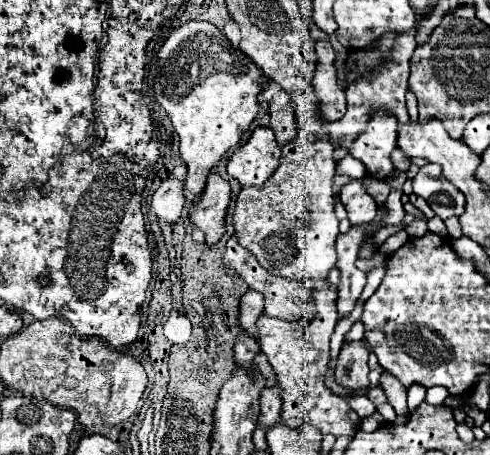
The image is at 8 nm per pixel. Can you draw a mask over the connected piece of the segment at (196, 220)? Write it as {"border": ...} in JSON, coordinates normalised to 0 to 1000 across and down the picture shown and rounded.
{"border":[[[429,380],[412,433],[388,459],[388,486],[416,508],[424,538],[445,534],[461,508],[457,481],[465,451],[469,451],[469,407],[445,380]]]}

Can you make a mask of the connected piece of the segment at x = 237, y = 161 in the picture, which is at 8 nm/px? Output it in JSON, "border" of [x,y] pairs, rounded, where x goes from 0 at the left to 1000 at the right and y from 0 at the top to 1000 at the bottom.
{"border":[[[527,279],[506,314],[473,336],[465,354],[465,385],[494,411],[531,411],[559,380],[571,349],[571,323],[547,279]]]}

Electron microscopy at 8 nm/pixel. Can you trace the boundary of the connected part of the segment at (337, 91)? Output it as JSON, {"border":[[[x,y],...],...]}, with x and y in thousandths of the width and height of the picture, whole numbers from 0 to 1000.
{"border":[[[645,90],[649,103],[649,156],[641,169],[641,200],[657,226],[661,262],[690,266],[706,248],[706,218],[702,196],[690,187],[682,130],[686,116],[673,90]]]}

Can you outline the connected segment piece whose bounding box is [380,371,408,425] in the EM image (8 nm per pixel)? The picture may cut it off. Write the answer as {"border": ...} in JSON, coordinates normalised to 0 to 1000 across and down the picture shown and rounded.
{"border":[[[780,820],[776,842],[792,868],[792,886],[804,895],[808,903],[808,925],[804,934],[820,934],[833,925],[833,890],[829,890],[829,855],[796,824],[796,820]]]}

